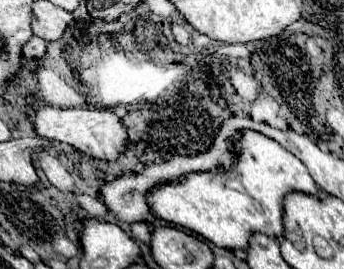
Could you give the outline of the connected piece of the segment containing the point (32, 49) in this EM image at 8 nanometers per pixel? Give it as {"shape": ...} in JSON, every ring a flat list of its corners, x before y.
{"shape":[[32,35,32,39,22,47,22,51,24,51,26,57,40,59,46,53,46,41,40,39,40,37,36,37,36,35]]}

